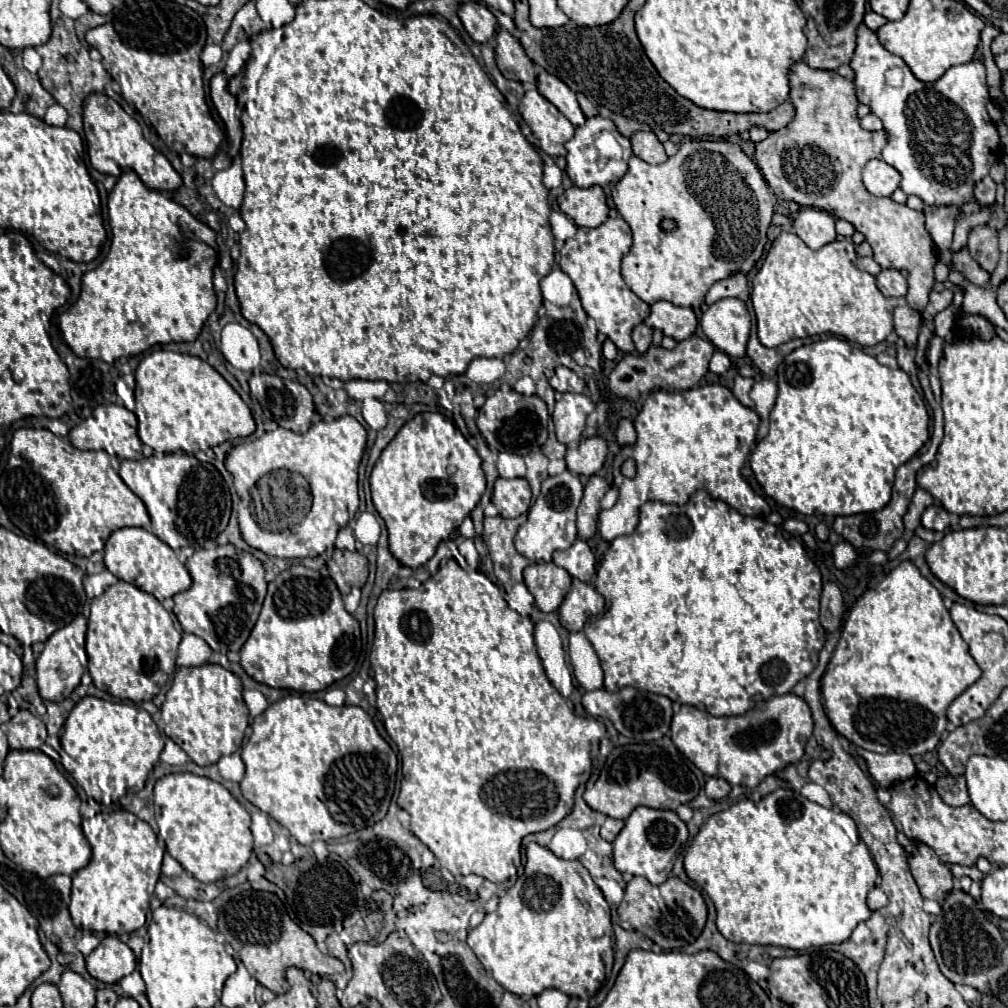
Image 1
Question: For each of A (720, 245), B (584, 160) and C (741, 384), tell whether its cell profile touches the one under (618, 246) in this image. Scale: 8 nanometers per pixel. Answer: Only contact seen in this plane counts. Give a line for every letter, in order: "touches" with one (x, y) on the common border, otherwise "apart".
A: touches (622, 261)
B: apart
C: apart

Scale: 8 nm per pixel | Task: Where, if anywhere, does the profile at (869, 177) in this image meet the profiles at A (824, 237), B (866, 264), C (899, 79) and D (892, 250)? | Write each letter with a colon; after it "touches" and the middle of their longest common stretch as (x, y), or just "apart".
A: apart
B: apart
C: touches (894, 168)
D: touches (864, 184)

